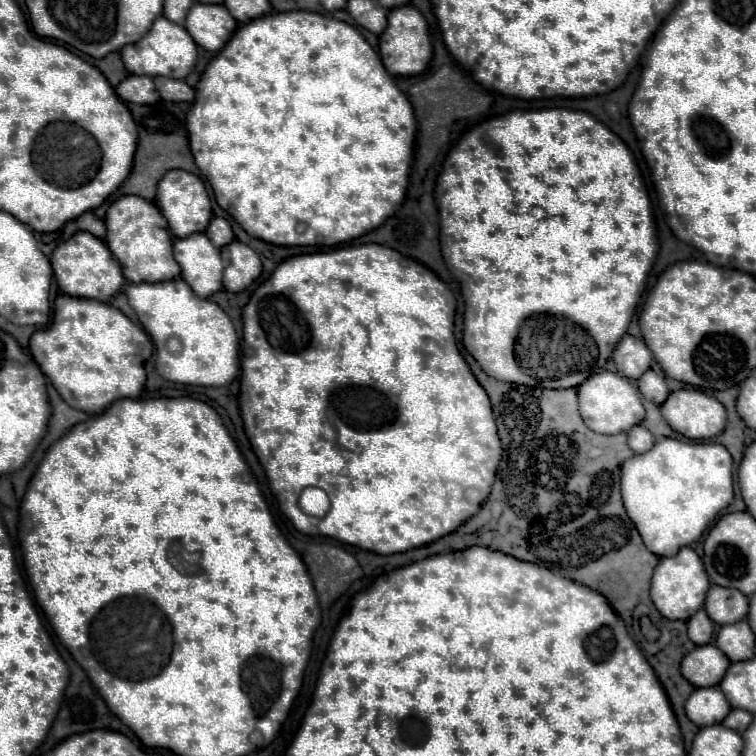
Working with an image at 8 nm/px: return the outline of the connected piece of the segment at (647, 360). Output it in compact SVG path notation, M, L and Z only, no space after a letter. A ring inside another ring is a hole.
M625 334L625 338L621 338L621 342L617 344L617 350L613 352L613 362L619 374L637 380L651 366L651 350L641 338Z

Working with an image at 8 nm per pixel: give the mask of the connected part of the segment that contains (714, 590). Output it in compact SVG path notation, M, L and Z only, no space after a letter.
M711 586L705 610L715 624L733 624L747 616L749 600L739 590L725 590L723 586Z

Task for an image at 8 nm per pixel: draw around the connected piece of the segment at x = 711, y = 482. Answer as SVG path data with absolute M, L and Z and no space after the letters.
M659 438L649 452L635 454L621 466L621 494L629 518L637 526L645 546L657 556L675 556L679 548L693 544L703 536L707 526L733 500L733 458L721 444L681 442Z

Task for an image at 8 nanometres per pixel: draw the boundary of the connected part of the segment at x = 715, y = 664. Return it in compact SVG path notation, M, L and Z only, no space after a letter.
M715 644L693 648L681 662L681 674L697 688L717 686L729 668L729 658Z

